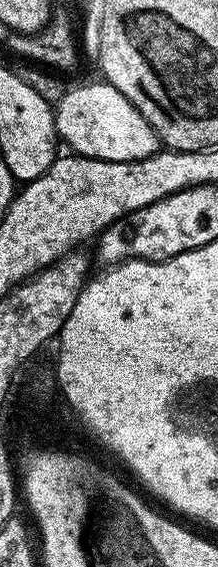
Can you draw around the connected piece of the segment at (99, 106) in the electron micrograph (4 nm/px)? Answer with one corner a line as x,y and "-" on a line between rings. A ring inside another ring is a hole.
99,83
100,85
80,85
72,89
60,102
55,102
56,136
61,142
69,145
73,154
82,157
97,157
103,161
137,161
143,157
150,157
158,149
156,133
142,119
142,115
128,102
126,95
122,95
113,85

